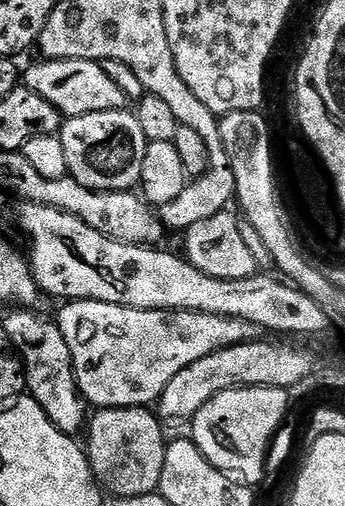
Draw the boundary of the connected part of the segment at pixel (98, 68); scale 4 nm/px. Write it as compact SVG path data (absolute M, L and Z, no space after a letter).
M40 58L22 76L23 83L40 92L60 110L61 117L81 116L91 112L115 112L129 107L130 101L121 87L106 74L103 63L94 60Z

